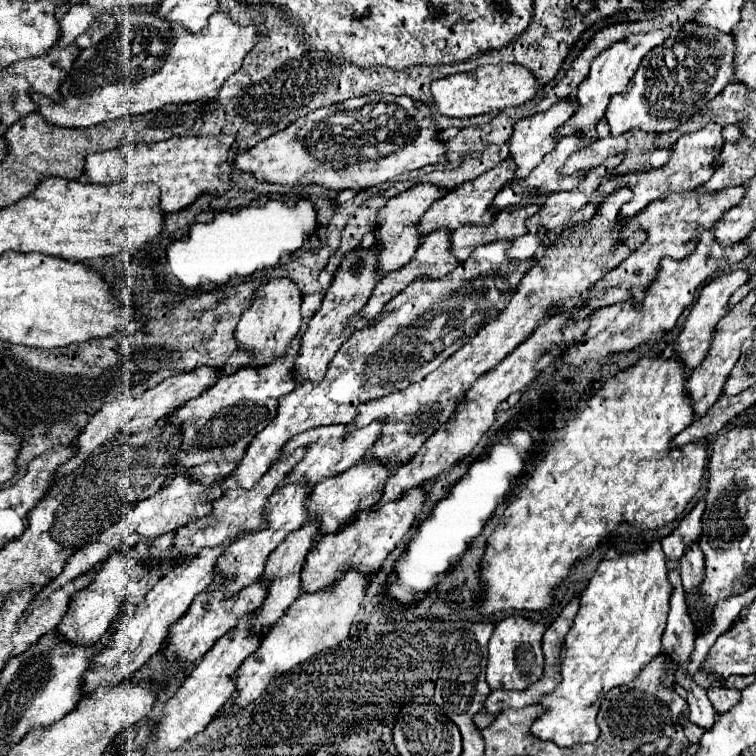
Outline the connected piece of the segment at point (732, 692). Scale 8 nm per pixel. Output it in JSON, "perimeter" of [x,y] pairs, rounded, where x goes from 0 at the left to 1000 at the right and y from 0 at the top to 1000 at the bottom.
{"perimeter":[[[940,907],[940,910],[935,913],[935,921],[938,921],[943,937],[946,937],[951,944],[962,942],[964,937],[970,937],[970,934],[980,926],[980,915],[978,915],[978,913],[972,913],[972,910],[959,910],[959,907]]]}

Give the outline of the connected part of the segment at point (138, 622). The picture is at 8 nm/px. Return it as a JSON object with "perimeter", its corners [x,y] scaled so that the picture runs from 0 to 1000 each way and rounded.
{"perimeter":[[[303,714],[303,720],[292,720],[292,725],[269,725],[255,741],[245,741],[245,746],[239,746],[239,751],[231,751],[231,754],[226,754],[218,765],[213,765],[213,767],[194,783],[194,788],[181,796],[181,802],[176,804],[176,812],[171,812],[171,807],[168,807],[168,810],[163,810],[163,812],[157,815],[157,820],[155,820],[157,825],[155,825],[155,833],[152,833],[152,839],[149,839],[147,852],[142,852],[142,854],[126,868],[123,884],[112,892],[112,910],[110,910],[110,918],[123,915],[128,907],[147,907],[147,905],[155,905],[155,902],[163,902],[163,899],[173,897],[173,894],[179,892],[179,886],[187,884],[187,881],[216,854],[216,849],[218,849],[218,844],[221,844],[221,839],[224,839],[224,831],[247,810],[247,804],[253,802],[255,791],[258,791],[263,783],[274,780],[276,772],[282,772],[282,767],[284,767],[284,762],[287,762],[287,759],[284,759],[287,738],[290,738],[303,722],[306,722],[306,714]]]}

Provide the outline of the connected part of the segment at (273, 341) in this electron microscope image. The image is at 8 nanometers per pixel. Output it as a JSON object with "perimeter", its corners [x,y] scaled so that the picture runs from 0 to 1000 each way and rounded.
{"perimeter":[[[361,368],[353,376],[340,381],[340,392],[335,394],[335,402],[321,413],[321,418],[313,429],[311,447],[319,458],[337,466],[337,471],[340,471],[337,484],[348,484],[377,468],[382,452],[396,439],[398,423],[401,423],[398,386],[396,386],[393,376],[388,376],[388,370],[382,370],[382,368]]]}

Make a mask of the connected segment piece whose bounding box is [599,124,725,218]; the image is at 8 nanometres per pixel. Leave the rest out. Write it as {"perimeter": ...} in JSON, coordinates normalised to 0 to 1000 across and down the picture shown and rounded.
{"perimeter":[[[935,164],[930,172],[922,172],[922,175],[914,175],[914,177],[906,177],[896,185],[896,190],[890,190],[890,206],[888,212],[877,220],[877,222],[869,222],[869,225],[858,225],[858,228],[832,228],[832,230],[816,230],[816,233],[808,233],[803,238],[795,241],[795,254],[798,257],[808,257],[813,249],[821,249],[821,246],[832,246],[837,251],[837,265],[829,267],[824,275],[821,275],[821,286],[824,288],[835,288],[840,286],[845,278],[851,278],[858,267],[864,265],[872,265],[872,262],[880,262],[882,251],[890,251],[890,254],[903,254],[903,251],[917,251],[917,249],[925,249],[927,243],[933,243],[933,238],[938,238],[938,233],[943,233],[943,225],[948,225],[948,206],[956,196],[956,180],[954,180],[954,172],[956,167],[954,164]]]}

